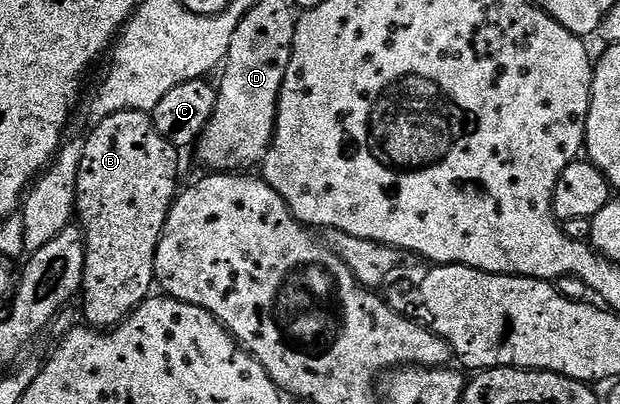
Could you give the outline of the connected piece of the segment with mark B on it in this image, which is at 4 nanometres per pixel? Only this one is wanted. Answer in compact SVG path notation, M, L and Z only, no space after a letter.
M124 109L107 119L96 122L92 128L89 138L83 141L81 145L81 162L77 168L77 207L75 217L81 229L85 232L85 266L83 267L79 302L81 301L82 307L85 308L85 317L89 320L86 322L98 330L105 331L110 327L120 325L129 314L134 313L145 302L146 297L150 296L152 289L149 288L154 288L155 278L153 272L155 271L155 263L153 260L157 254L161 233L165 229L165 220L169 214L169 208L173 206L173 202L176 201L179 192L179 184L177 185L177 153L179 153L179 149L178 146L172 145L167 139L163 139L163 135L159 135L159 131L155 131L152 116L144 109Z

